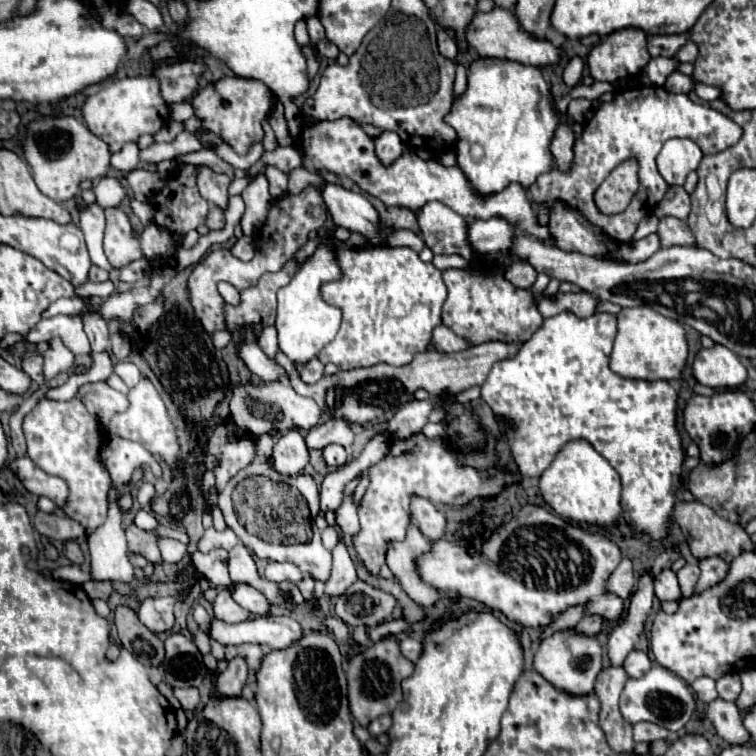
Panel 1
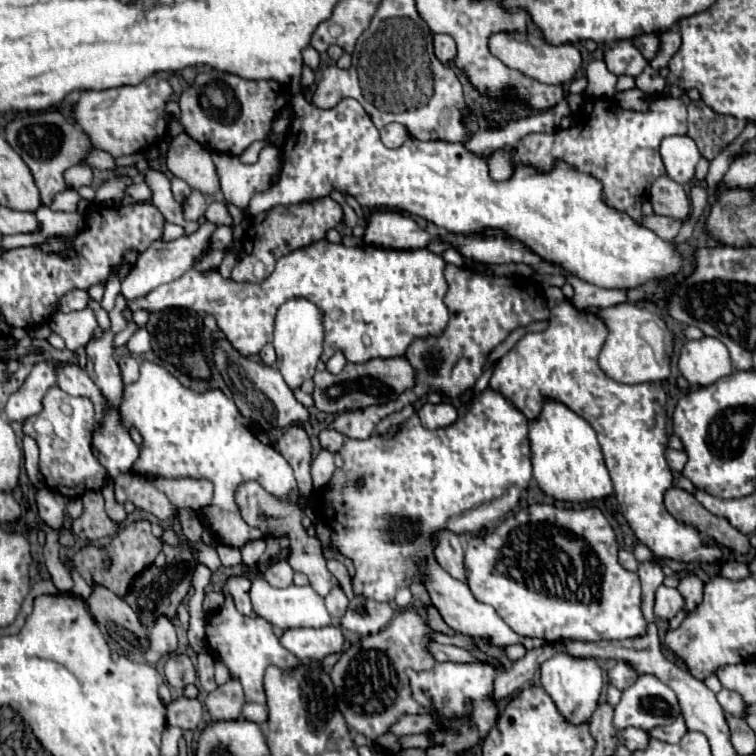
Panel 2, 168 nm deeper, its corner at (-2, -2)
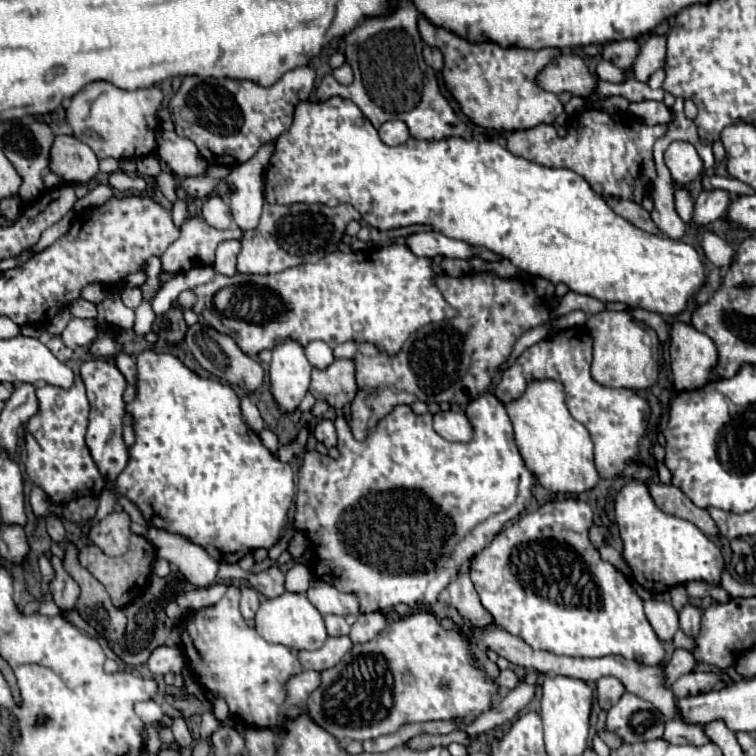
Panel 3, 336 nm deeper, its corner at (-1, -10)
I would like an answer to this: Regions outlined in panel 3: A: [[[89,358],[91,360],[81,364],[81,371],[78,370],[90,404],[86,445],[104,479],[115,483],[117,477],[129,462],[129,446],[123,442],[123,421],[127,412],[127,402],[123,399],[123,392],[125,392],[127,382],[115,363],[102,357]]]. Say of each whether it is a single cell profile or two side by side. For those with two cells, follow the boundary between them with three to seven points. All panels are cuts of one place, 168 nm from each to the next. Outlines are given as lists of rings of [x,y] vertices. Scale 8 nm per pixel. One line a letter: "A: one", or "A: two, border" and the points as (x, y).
A: one

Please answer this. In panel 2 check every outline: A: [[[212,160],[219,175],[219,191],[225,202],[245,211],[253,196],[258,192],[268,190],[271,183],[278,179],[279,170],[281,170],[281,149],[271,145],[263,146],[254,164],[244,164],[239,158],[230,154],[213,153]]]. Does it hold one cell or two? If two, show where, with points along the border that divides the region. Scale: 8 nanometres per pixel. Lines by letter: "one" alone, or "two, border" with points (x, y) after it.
A: one

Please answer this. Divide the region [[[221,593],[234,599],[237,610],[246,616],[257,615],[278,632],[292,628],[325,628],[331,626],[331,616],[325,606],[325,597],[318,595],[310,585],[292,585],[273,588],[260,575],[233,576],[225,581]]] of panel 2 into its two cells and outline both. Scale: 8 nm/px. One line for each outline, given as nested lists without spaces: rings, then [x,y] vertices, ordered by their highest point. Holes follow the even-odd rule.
[[[260,575],[254,576],[251,581],[249,592],[253,613],[278,632],[290,630],[292,628],[325,628],[331,626],[331,616],[325,606],[325,597],[318,595],[310,585],[292,585],[286,588],[273,588]]]
[[[233,576],[225,581],[221,593],[234,599],[237,610],[246,616],[254,615],[249,596],[252,576]]]

